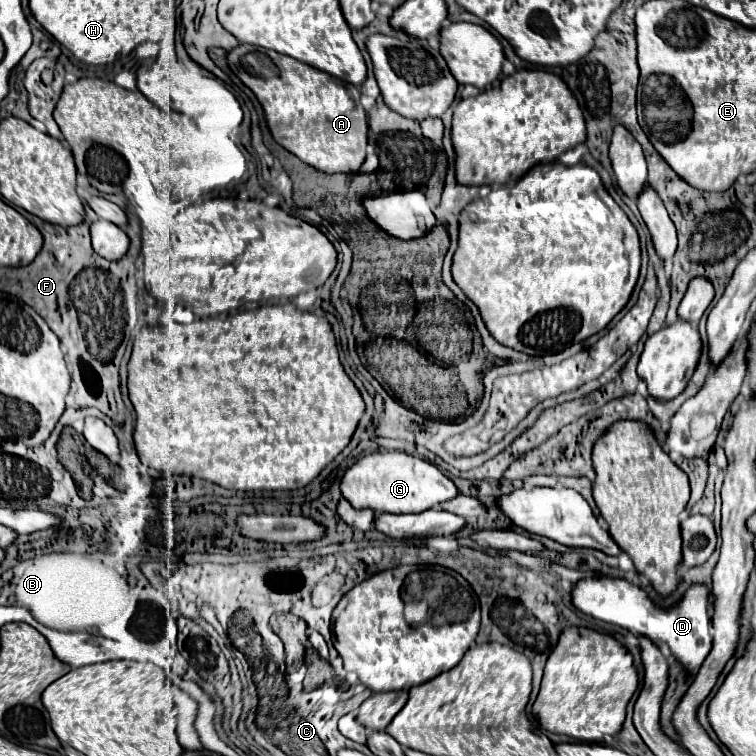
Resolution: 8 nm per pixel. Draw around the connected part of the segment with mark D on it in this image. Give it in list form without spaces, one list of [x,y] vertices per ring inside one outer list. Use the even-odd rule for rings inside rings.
[[[609,576],[581,580],[577,588],[571,590],[571,596],[575,608],[579,608],[583,614],[621,626],[633,634],[645,636],[655,644],[665,644],[669,648],[669,654],[681,664],[687,676],[695,676],[703,666],[705,658],[709,656],[709,652],[713,650],[707,584],[701,582],[691,584],[691,588],[681,596],[681,600],[669,608],[655,606],[643,588],[627,580],[609,578]]]

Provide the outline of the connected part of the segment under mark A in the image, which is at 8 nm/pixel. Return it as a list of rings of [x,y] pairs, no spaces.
[[[239,44],[227,54],[231,72],[257,96],[263,106],[267,126],[285,150],[295,154],[301,162],[327,172],[349,174],[359,172],[365,162],[367,148],[367,114],[359,102],[359,88],[311,68],[291,56],[275,50]]]

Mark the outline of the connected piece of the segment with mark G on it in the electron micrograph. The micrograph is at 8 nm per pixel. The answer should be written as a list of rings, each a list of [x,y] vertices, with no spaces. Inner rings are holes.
[[[375,452],[355,462],[341,480],[341,494],[355,508],[373,508],[375,512],[419,514],[435,510],[443,502],[459,496],[459,488],[431,462],[405,452]]]

